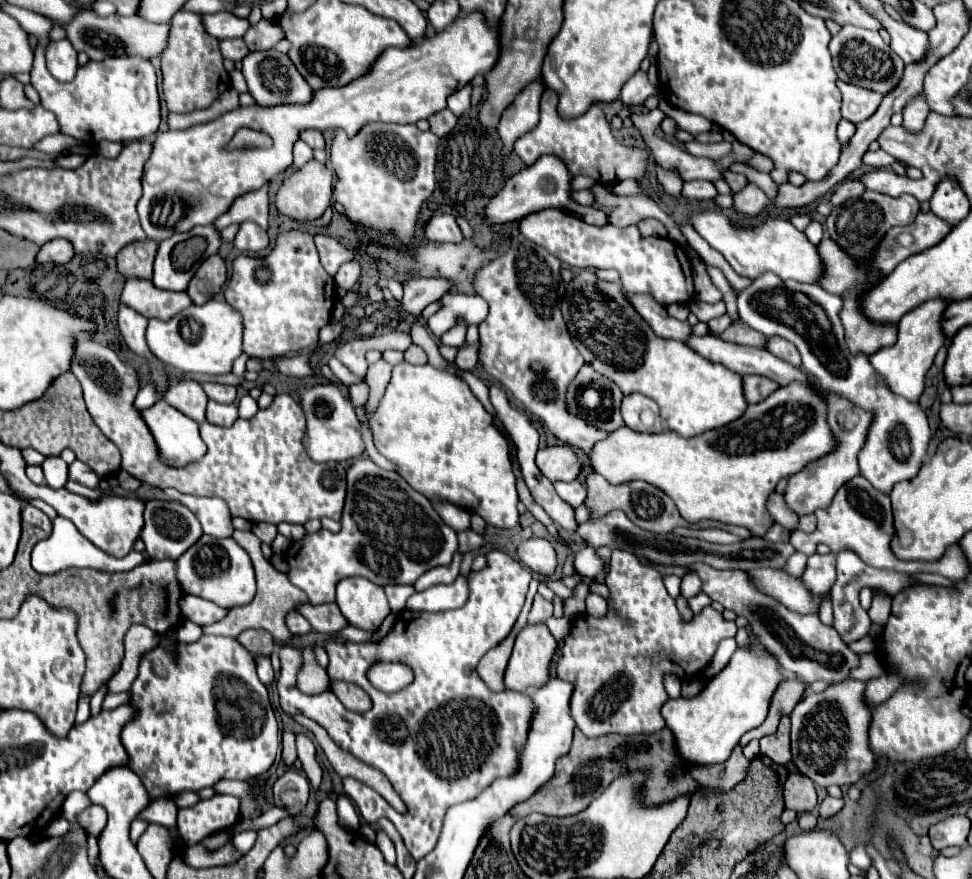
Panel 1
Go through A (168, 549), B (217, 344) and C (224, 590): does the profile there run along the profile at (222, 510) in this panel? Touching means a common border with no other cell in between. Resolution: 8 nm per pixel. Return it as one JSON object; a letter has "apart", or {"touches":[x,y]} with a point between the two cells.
{"A":{"touches":[189,510]},"B":"apart","C":{"touches":[216,536]}}

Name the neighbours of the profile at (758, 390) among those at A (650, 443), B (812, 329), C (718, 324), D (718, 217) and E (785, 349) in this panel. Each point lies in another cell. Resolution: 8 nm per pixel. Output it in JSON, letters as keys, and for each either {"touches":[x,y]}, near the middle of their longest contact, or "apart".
{"A":{"touches":[764,398]},"B":"apart","C":"apart","D":"apart","E":"apart"}

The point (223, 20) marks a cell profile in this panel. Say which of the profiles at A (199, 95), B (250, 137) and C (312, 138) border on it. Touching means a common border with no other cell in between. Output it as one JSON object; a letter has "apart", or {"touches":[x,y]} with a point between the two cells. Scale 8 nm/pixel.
{"A":{"touches":[205,29]},"B":"apart","C":"apart"}

